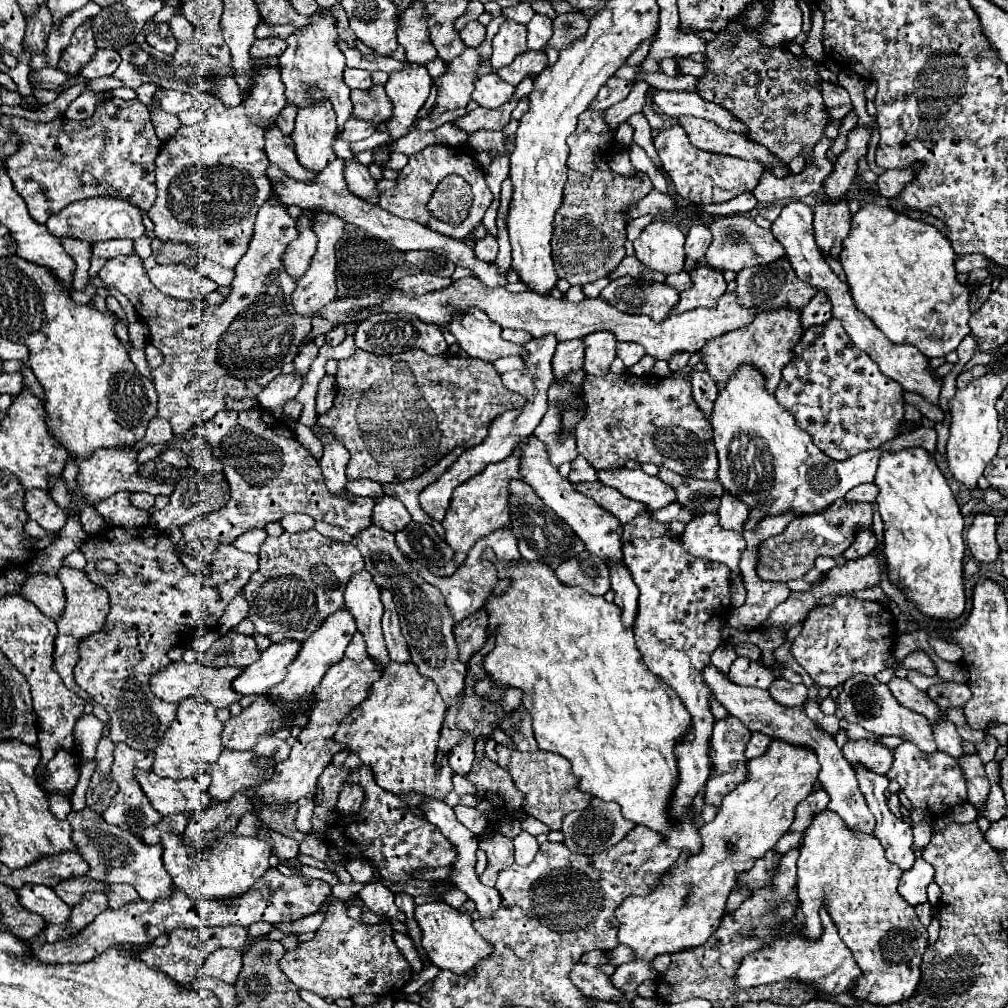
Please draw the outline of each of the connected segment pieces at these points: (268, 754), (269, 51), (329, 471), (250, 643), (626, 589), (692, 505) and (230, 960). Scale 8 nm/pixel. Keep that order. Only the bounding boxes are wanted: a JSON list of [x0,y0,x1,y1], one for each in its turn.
[[253,736,289,760],[251,36,287,58],[311,422,347,494],[201,632,261,668],[609,564,639,628],[657,468,723,512],[199,948,243,984]]

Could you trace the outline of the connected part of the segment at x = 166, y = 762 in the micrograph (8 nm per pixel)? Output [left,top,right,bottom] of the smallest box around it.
[151,696,223,780]

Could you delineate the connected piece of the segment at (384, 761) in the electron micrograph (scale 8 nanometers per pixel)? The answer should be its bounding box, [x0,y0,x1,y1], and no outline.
[335,664,453,814]

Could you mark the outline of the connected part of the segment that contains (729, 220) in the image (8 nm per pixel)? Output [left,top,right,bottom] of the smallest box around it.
[705,214,783,272]

